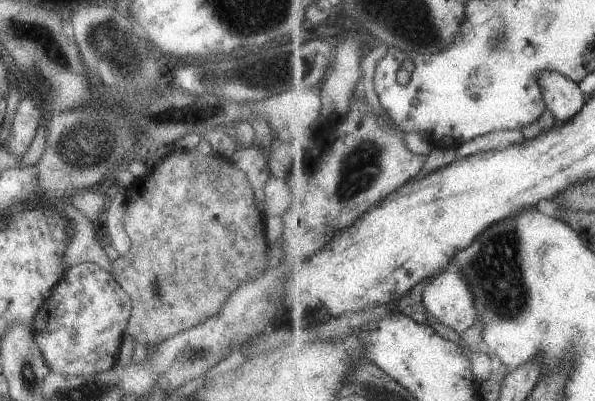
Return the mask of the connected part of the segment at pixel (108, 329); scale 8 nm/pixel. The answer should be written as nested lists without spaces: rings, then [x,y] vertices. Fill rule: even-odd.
[[[83,262],[64,273],[34,319],[33,335],[50,371],[63,375],[100,374],[118,360],[132,299],[100,265]]]

